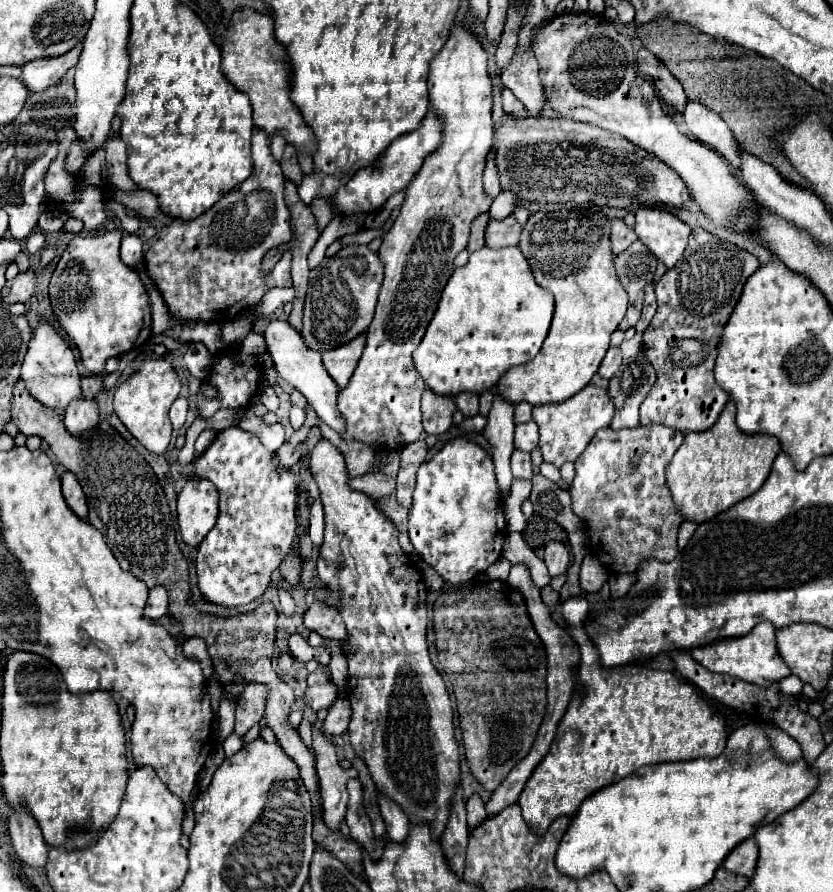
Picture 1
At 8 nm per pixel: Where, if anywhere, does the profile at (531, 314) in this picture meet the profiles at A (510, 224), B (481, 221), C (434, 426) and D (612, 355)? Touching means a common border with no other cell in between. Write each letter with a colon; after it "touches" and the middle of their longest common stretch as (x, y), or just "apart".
A: touches (501, 247)
B: touches (478, 249)
C: touches (437, 393)
D: apart

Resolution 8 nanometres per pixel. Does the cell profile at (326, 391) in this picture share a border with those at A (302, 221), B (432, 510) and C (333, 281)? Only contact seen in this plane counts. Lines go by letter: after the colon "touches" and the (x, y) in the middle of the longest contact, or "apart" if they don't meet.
A: touches (292, 326)
B: apart
C: touches (307, 345)

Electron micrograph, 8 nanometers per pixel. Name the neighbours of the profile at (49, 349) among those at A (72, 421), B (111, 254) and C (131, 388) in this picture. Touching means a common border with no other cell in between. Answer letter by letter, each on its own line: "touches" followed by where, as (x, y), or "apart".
A: touches (70, 402)
B: touches (73, 346)
C: apart

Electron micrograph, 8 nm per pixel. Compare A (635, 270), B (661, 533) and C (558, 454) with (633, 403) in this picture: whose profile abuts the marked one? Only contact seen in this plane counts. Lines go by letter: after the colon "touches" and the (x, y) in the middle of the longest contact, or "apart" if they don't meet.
A: apart
B: touches (624, 428)
C: touches (614, 406)

